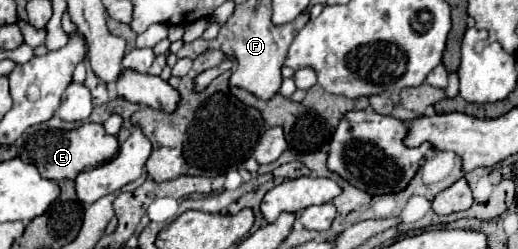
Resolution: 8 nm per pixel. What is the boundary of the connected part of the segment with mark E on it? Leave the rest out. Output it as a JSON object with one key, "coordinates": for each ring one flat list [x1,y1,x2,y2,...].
{"coordinates":[[83,124,81,128,63,132,63,130,37,130,33,134,27,136,19,158,23,162,31,162,37,166,39,174,43,178,49,180,75,180,75,176,85,170,87,166,95,166,95,164,103,164,105,160,113,158,113,154,117,154,119,150,119,142,115,136,107,134,105,128,101,124]]}

